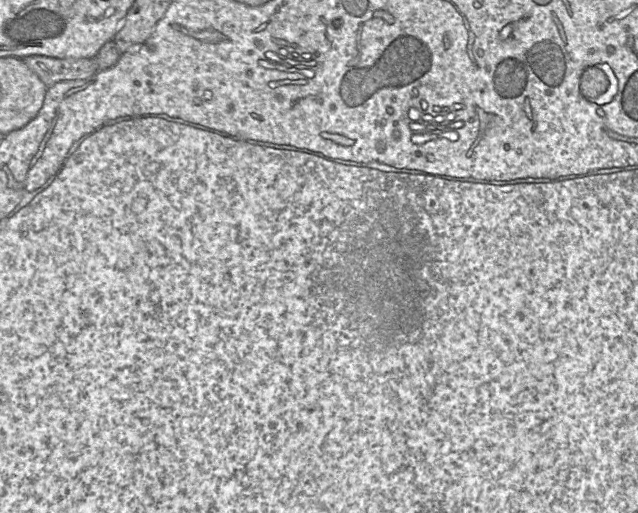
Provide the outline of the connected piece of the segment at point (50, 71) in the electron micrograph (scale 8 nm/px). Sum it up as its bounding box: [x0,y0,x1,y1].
[23,55,98,87]

